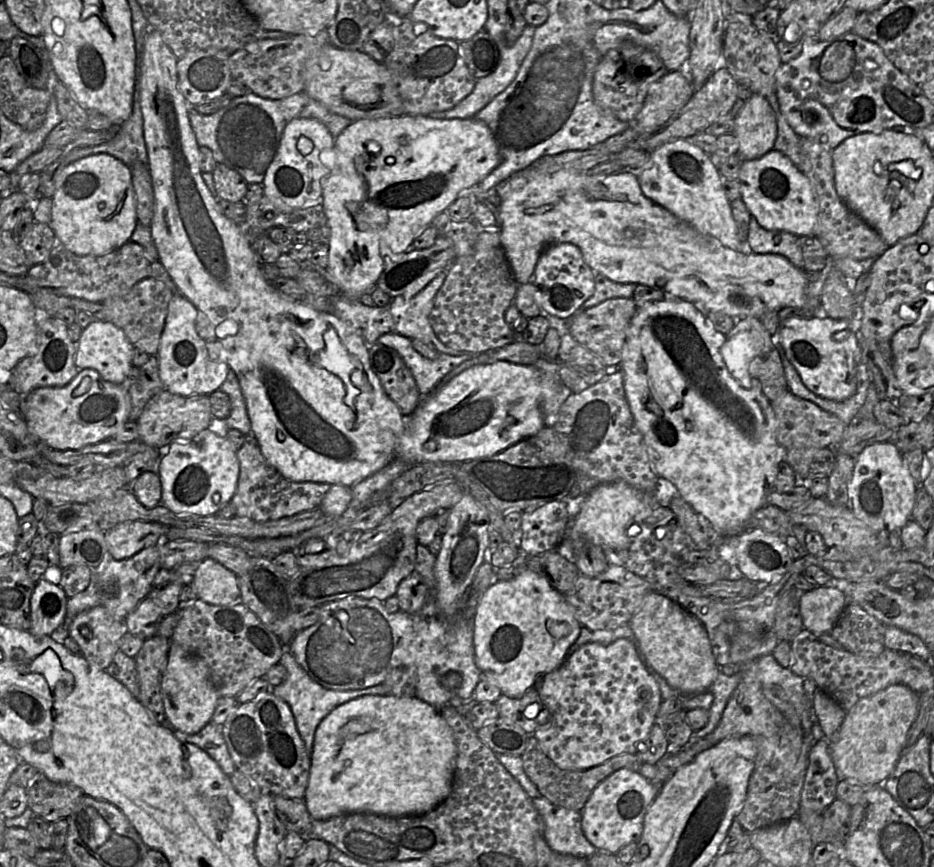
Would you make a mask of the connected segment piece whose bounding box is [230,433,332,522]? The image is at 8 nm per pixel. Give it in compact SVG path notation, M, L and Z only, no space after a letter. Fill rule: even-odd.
M253 433L246 435L246 440L243 446L237 450L237 456L240 463L238 488L230 503L235 505L237 511L236 516L238 517L247 517L256 522L266 522L279 520L298 513L314 510L320 507L325 494L332 486L328 483L293 482L286 479L264 457L260 445Z

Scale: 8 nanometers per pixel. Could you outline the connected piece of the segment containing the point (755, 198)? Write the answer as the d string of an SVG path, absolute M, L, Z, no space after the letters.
M773 149L759 159L743 161L738 182L740 200L762 228L787 232L797 237L816 236L818 203L809 180L787 156Z

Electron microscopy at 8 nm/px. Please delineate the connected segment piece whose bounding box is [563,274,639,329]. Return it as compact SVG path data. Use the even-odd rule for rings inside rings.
M596 274L595 279L595 290L590 298L588 298L582 306L576 311L571 317L565 318L563 325L568 329L570 321L578 313L591 308L601 302L611 298L630 298L632 299L635 288L639 284L634 283L617 283L602 274Z

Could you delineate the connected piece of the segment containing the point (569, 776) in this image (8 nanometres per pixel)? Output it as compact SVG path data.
M528 735L525 751L521 755L523 769L541 796L554 805L581 811L594 788L607 776L618 769L627 768L639 772L643 761L636 754L620 754L606 762L586 770L570 771L559 768L542 750L538 739Z

